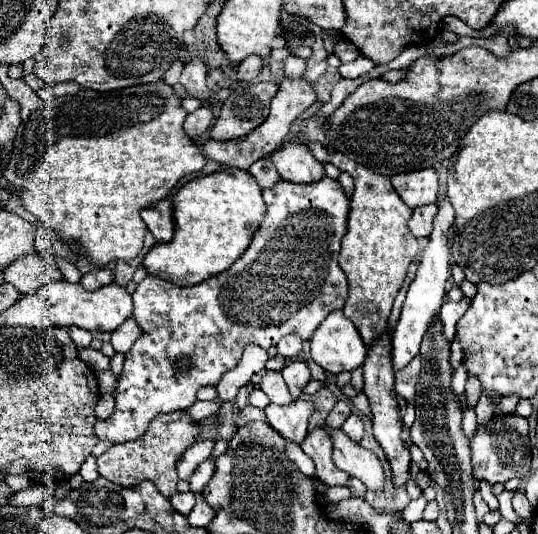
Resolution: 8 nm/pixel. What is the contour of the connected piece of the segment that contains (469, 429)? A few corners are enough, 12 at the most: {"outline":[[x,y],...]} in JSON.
{"outline":[[464,407],[464,437],[472,439],[478,429],[474,409]]}

